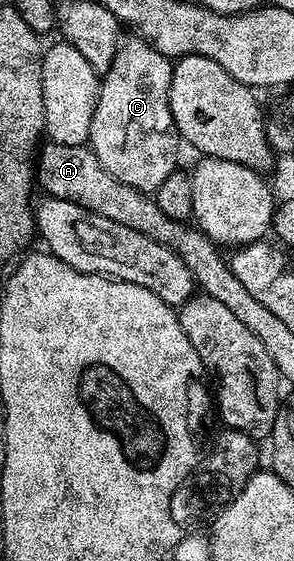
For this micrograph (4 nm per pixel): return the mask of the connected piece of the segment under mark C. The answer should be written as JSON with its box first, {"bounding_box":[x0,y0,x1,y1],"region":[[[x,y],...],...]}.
{"bounding_box":[89,40,181,195],"region":[[[124,40],[120,44],[113,63],[102,74],[97,107],[93,111],[89,148],[97,155],[101,167],[109,171],[109,175],[121,179],[121,183],[133,187],[138,193],[154,195],[165,179],[176,172],[175,156],[181,146],[169,103],[173,61],[158,53],[148,41],[134,40]]]}

